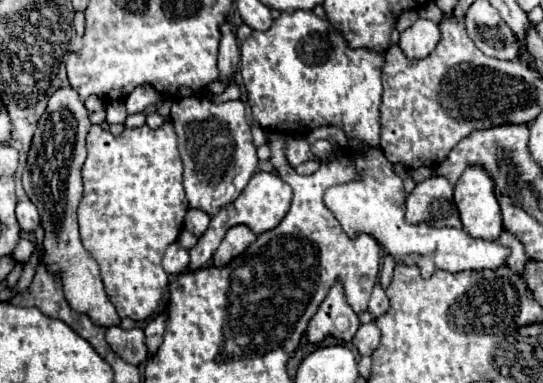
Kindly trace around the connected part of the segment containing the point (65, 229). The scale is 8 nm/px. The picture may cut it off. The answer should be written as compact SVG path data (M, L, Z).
M70 86L56 90L50 96L46 112L38 122L28 152L28 164L22 174L22 184L30 200L36 204L44 222L44 264L50 272L60 274L70 308L88 314L96 324L118 326L120 318L116 314L116 308L104 292L98 264L92 260L92 256L84 250L80 242L76 222L76 208L82 200L80 168L86 160L86 134L90 132L90 126L92 124L88 120L88 110L78 98L78 92Z

